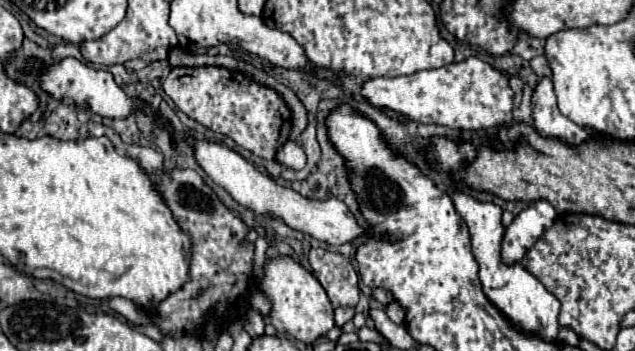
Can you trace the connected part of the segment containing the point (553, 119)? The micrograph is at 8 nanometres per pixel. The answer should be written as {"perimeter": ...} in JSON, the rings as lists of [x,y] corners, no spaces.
{"perimeter":[[[546,76],[540,78],[538,86],[534,88],[532,118],[534,118],[534,128],[538,130],[538,134],[558,138],[570,146],[578,146],[578,144],[598,136],[596,130],[578,126],[560,114],[560,110],[556,106],[556,96],[552,90],[552,80]]]}

